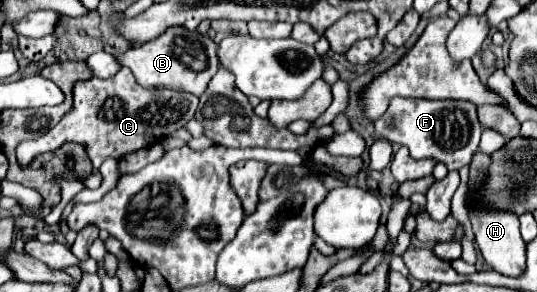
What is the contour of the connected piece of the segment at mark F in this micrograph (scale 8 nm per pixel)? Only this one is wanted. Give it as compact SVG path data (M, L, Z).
M391 99L387 111L375 119L375 133L391 143L407 145L411 157L425 159L435 157L443 161L449 171L461 169L471 161L471 155L479 147L481 125L477 119L477 107L467 101L429 101L429 99Z

